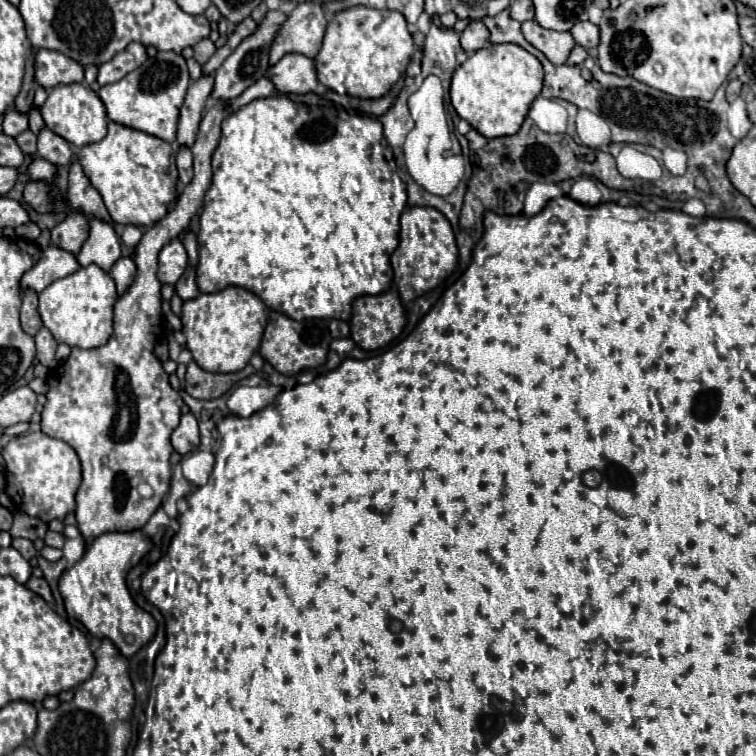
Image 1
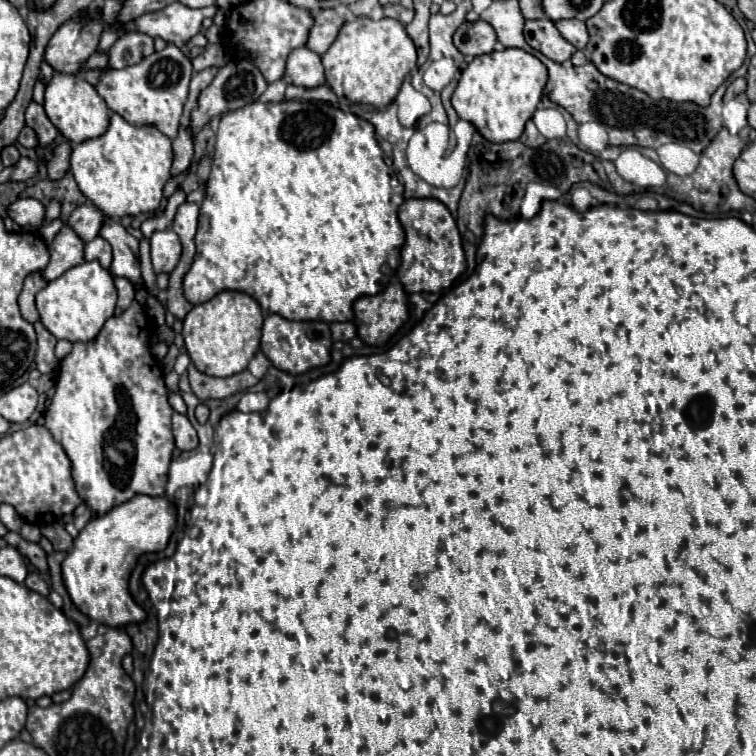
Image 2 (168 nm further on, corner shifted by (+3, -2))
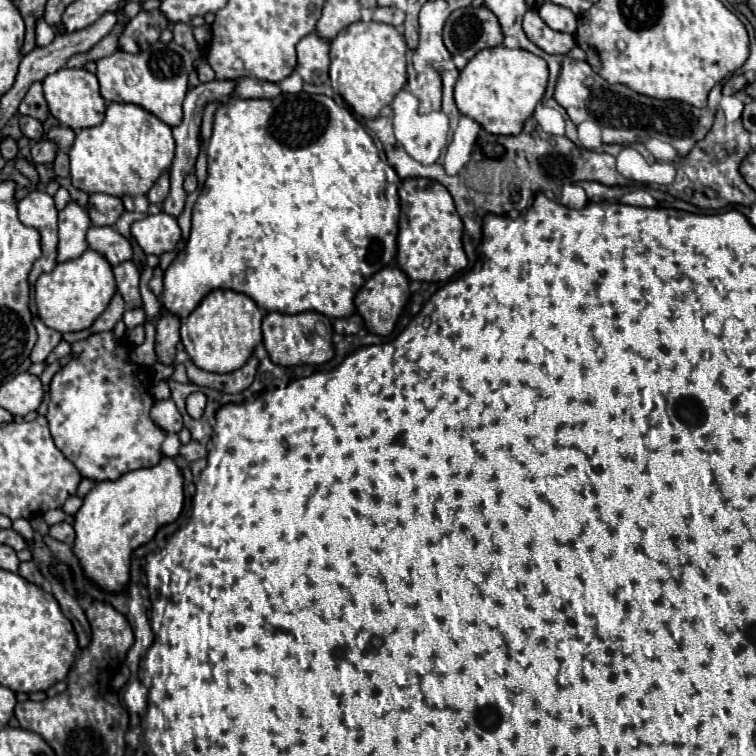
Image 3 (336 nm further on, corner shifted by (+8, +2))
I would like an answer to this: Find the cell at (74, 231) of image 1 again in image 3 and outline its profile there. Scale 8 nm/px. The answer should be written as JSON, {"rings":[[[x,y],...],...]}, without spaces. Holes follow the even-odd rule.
{"rings":[[[91,194],[85,208],[93,226],[113,226],[123,214],[121,198],[109,194]]]}

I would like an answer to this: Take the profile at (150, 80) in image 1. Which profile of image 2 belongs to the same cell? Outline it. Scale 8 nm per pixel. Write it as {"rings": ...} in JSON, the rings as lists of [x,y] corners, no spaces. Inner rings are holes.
{"rings":[[[168,44],[162,52],[154,52],[140,64],[130,68],[106,68],[96,84],[98,94],[108,108],[120,114],[130,124],[154,124],[166,136],[176,138],[182,118],[182,108],[188,98],[188,84],[192,78],[190,58],[174,44]]]}

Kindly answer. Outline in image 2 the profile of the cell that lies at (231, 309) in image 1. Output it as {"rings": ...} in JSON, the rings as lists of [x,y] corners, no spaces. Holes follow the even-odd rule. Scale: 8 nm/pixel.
{"rings":[[[220,292],[206,304],[194,306],[184,318],[186,350],[194,366],[208,376],[232,376],[246,370],[258,352],[262,334],[262,310],[258,302],[242,292]]]}

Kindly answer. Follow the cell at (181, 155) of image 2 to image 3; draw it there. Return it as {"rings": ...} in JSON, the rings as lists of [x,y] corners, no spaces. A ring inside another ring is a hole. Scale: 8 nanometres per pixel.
{"rings":[[[165,170],[159,176],[159,180],[153,184],[153,188],[147,194],[147,200],[151,204],[157,204],[159,206],[159,204],[163,204],[163,200],[167,198],[167,194],[169,194],[169,170]]]}

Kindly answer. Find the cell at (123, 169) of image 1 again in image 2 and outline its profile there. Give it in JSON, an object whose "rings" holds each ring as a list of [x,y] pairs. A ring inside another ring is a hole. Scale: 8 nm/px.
{"rings":[[[112,114],[106,134],[74,146],[70,170],[82,194],[110,218],[154,212],[160,206],[164,184],[170,180],[172,140],[156,126],[134,126]]]}

